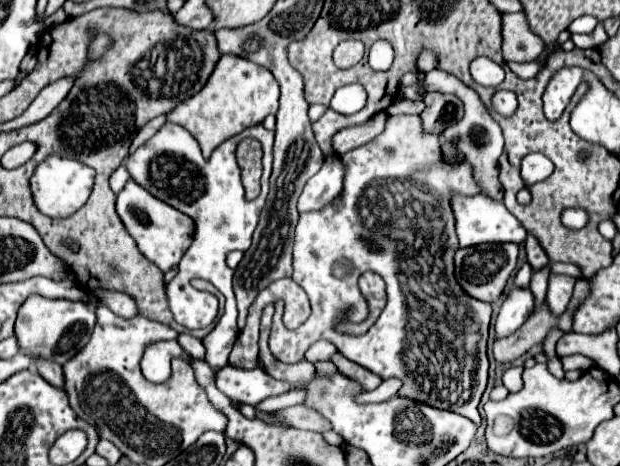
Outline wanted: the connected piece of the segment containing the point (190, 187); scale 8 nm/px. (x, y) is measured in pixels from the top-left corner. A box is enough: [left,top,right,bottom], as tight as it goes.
[125,124,273,368]

